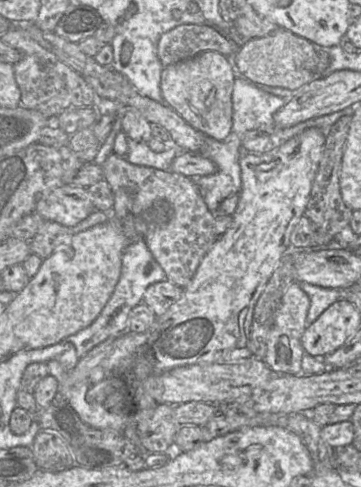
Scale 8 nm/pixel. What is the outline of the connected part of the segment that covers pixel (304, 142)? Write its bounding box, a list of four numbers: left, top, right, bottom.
[70,128,326,432]

